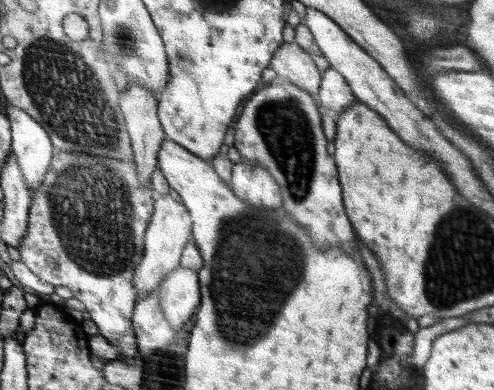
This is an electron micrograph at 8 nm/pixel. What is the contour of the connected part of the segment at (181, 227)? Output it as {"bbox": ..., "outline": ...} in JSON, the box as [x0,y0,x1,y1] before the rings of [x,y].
{"bbox":[135,193,193,299],"outline":[[[167,193],[163,196],[156,196],[154,200],[154,213],[148,232],[146,233],[146,255],[139,270],[135,273],[135,286],[139,290],[139,299],[151,294],[151,290],[157,291],[159,284],[167,274],[179,266],[179,257],[187,243],[193,238],[191,219],[187,209],[179,201]]]}

